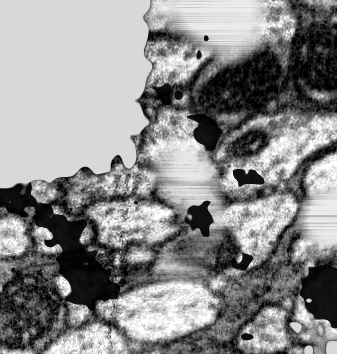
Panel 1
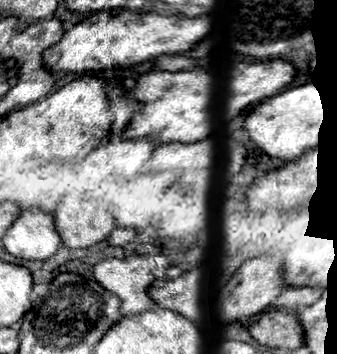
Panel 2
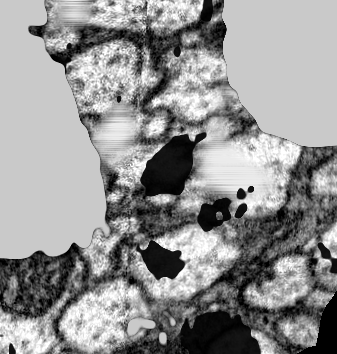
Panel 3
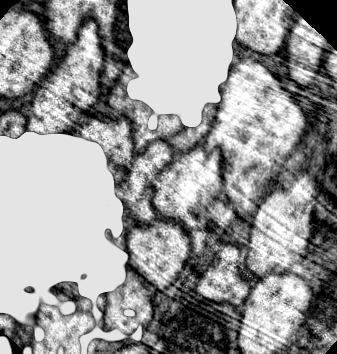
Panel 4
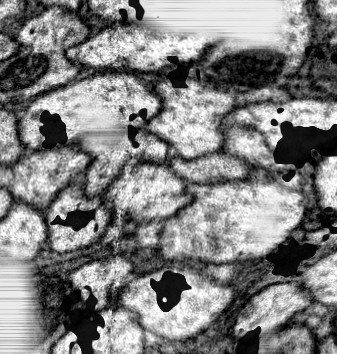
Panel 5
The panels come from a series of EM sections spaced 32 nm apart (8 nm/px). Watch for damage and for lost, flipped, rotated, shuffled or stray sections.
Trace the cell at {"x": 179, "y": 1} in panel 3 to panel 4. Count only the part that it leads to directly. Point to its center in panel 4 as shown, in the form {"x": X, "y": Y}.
{"x": 73, "y": 85}

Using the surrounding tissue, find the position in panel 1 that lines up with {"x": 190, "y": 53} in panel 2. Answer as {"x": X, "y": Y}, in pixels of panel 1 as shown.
{"x": 194, "y": 86}

